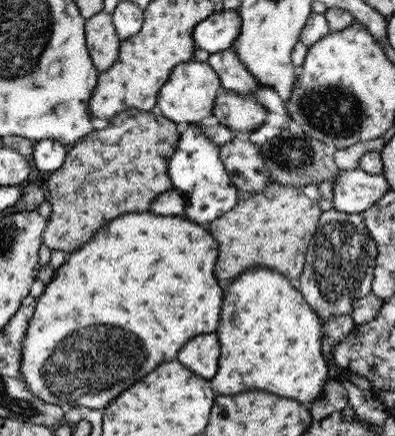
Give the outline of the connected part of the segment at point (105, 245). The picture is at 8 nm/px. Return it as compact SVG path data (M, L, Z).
M130 213L130 215L120 215L118 219L112 219L110 223L106 223L106 227L96 231L94 237L88 243L84 243L82 249L66 255L65 261L54 271L52 279L36 299L34 313L28 321L28 329L26 329L24 339L22 339L22 349L20 349L20 374L29 391L40 400L56 404L61 408L78 406L83 410L90 408L101 411L110 399L114 399L120 391L124 391L126 387L142 379L156 365L174 359L178 350L190 337L202 335L202 333L214 333L218 327L218 315L220 315L220 305L222 305L222 289L218 287L214 279L216 257L218 257L218 245L210 236L208 229L198 227L182 214L178 217L162 217L154 213Z

